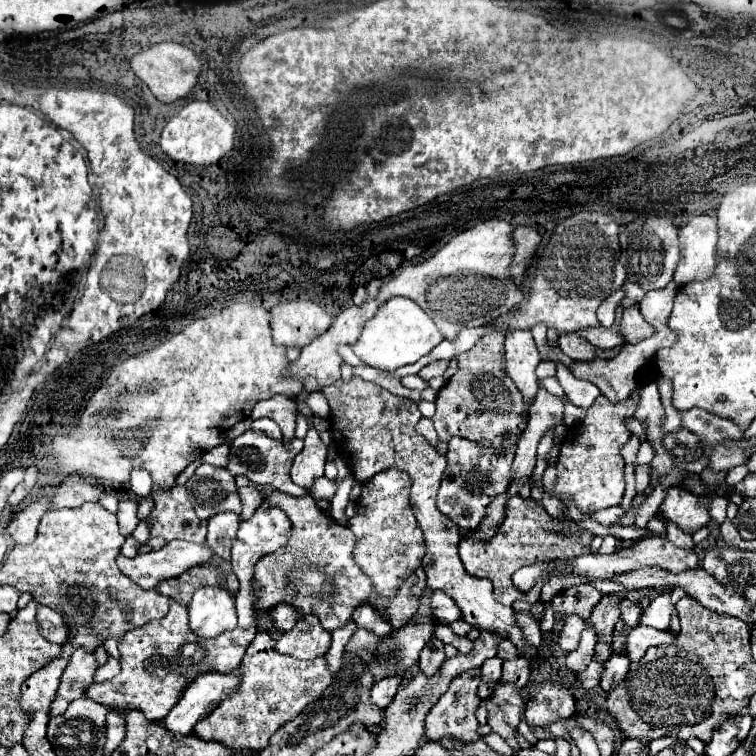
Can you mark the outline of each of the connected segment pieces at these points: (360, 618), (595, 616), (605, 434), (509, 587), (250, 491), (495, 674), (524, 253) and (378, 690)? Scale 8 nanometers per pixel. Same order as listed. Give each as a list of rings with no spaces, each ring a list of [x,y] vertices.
[[[358,605],[352,619],[358,623],[358,627],[364,627],[378,637],[392,633],[392,625],[386,625],[386,621],[380,617],[376,609],[372,609],[372,605]]]
[[[614,593],[604,595],[600,599],[600,603],[592,609],[592,615],[590,615],[592,625],[596,625],[596,635],[604,633],[608,643],[612,643],[610,625],[616,625],[618,619],[620,619],[620,601],[622,601],[622,597],[614,595]]]
[[[604,395],[598,396],[588,409],[584,422],[581,423],[581,432],[568,435],[566,439],[566,453],[560,453],[560,461],[564,467],[558,467],[558,481],[556,493],[560,497],[572,497],[582,513],[608,509],[620,505],[624,497],[624,457],[622,447],[630,439],[630,431],[622,423],[624,417],[632,417],[636,409],[636,397],[628,401],[628,405],[612,405]]]
[[[514,497],[504,523],[498,527],[496,535],[490,541],[464,537],[458,545],[458,551],[460,551],[460,559],[464,563],[464,569],[472,577],[486,577],[492,581],[494,597],[500,603],[512,605],[516,599],[522,599],[535,604],[538,602],[541,588],[548,578],[538,579],[536,585],[528,593],[516,593],[512,579],[510,579],[514,575],[514,571],[518,571],[524,565],[532,565],[536,561],[572,559],[572,557],[586,555],[586,553],[590,553],[592,537],[594,537],[594,533],[590,533],[590,531],[580,531],[580,539],[562,537],[560,529],[556,529],[556,525],[552,525],[552,517],[544,509],[540,509],[540,505],[536,505],[534,499],[524,501],[522,497]]]
[[[240,487],[238,495],[242,499],[242,519],[248,519],[254,515],[254,511],[264,503],[264,497],[260,495],[260,491],[256,487]]]
[[[492,657],[484,661],[484,665],[480,667],[480,673],[482,673],[482,681],[498,681],[502,675],[502,659]]]
[[[516,227],[512,231],[512,241],[514,241],[516,251],[512,255],[508,273],[510,273],[512,281],[518,285],[524,279],[524,269],[528,267],[528,261],[540,243],[540,233],[532,227]]]
[[[390,677],[390,679],[384,679],[384,681],[378,681],[372,689],[370,689],[370,701],[384,709],[392,697],[396,695],[396,689],[398,689],[398,683],[400,683],[400,677]]]

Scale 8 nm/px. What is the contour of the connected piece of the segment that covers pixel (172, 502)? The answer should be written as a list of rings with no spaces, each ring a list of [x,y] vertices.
[[[172,487],[164,493],[152,493],[154,511],[146,519],[150,535],[158,535],[164,541],[186,539],[206,541],[206,521],[198,519],[192,503],[188,501],[186,487]]]

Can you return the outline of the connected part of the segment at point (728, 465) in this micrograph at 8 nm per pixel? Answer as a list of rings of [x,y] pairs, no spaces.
[[[742,439],[742,441],[726,441],[722,445],[716,445],[712,455],[710,455],[708,467],[714,469],[714,471],[720,471],[720,469],[732,469],[736,465],[746,463],[750,453],[744,453],[744,445],[748,445],[746,439]]]

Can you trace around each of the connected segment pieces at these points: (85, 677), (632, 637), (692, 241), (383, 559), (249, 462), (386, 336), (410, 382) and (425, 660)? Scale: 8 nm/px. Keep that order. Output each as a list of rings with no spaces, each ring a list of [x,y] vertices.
[[[84,647],[74,649],[74,653],[68,661],[68,667],[62,673],[56,697],[50,705],[50,715],[64,713],[74,699],[82,697],[84,689],[88,689],[88,685],[92,685],[96,669],[98,669],[98,663],[96,663],[96,655],[92,651],[88,651]]]
[[[636,625],[626,631],[626,655],[630,661],[640,661],[648,647],[660,643],[672,643],[674,635],[670,631],[658,631],[652,627]]]
[[[698,215],[678,231],[680,237],[680,263],[674,271],[674,283],[686,285],[704,281],[716,269],[716,241],[718,227],[714,215]]]
[[[386,469],[386,473],[378,473],[376,477],[372,477],[372,481],[362,485],[362,497],[356,501],[356,515],[348,521],[348,527],[356,533],[358,541],[356,541],[356,549],[354,549],[354,557],[356,563],[368,573],[368,577],[372,579],[376,591],[386,597],[392,597],[392,593],[396,593],[396,589],[400,587],[400,581],[404,577],[408,577],[408,573],[412,569],[416,569],[424,557],[424,545],[422,545],[422,533],[420,527],[414,519],[412,507],[410,507],[410,493],[408,493],[408,475],[400,473],[398,469]]]
[[[248,429],[246,433],[242,433],[240,437],[236,437],[230,445],[230,459],[228,459],[228,465],[226,469],[232,473],[232,475],[246,475],[254,485],[270,485],[278,491],[284,491],[292,497],[304,497],[306,495],[306,489],[298,487],[292,483],[290,479],[290,465],[294,461],[294,457],[298,453],[302,453],[302,441],[300,439],[294,439],[292,443],[284,443],[284,441],[274,441],[270,437],[266,437],[262,431],[252,431]]]
[[[392,297],[378,313],[366,323],[360,339],[352,345],[354,353],[372,367],[380,367],[386,371],[394,371],[404,365],[412,365],[424,355],[428,355],[440,341],[442,333],[438,331],[436,323],[428,317],[424,309],[420,309],[412,299],[406,297]]]
[[[407,375],[401,379],[401,382],[405,387],[419,391],[422,391],[428,387],[427,381],[418,377],[418,375]]]
[[[432,637],[432,639],[428,639],[426,647],[422,649],[418,665],[420,665],[420,669],[424,673],[432,675],[432,673],[436,673],[436,669],[440,669],[440,665],[444,663],[444,659],[446,659],[446,655],[444,655],[444,643],[440,639]]]

